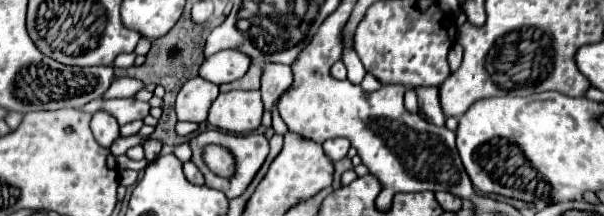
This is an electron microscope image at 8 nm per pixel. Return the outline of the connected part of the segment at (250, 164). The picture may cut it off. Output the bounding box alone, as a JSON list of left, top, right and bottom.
[189,131,269,199]

